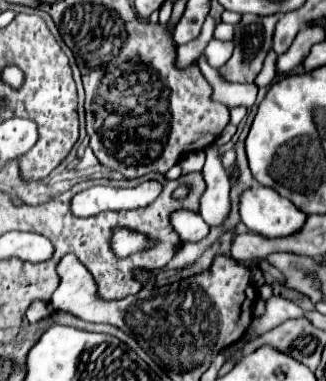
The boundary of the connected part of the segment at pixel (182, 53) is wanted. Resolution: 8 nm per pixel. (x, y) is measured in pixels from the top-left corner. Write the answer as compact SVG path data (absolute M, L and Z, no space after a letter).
M207 17L199 37L191 43L185 43L185 45L179 45L177 47L177 57L175 57L175 67L177 69L187 69L191 67L193 63L197 65L199 63L199 57L203 53L203 49L207 47L207 43L213 39L213 29L215 29L215 23L211 17Z

